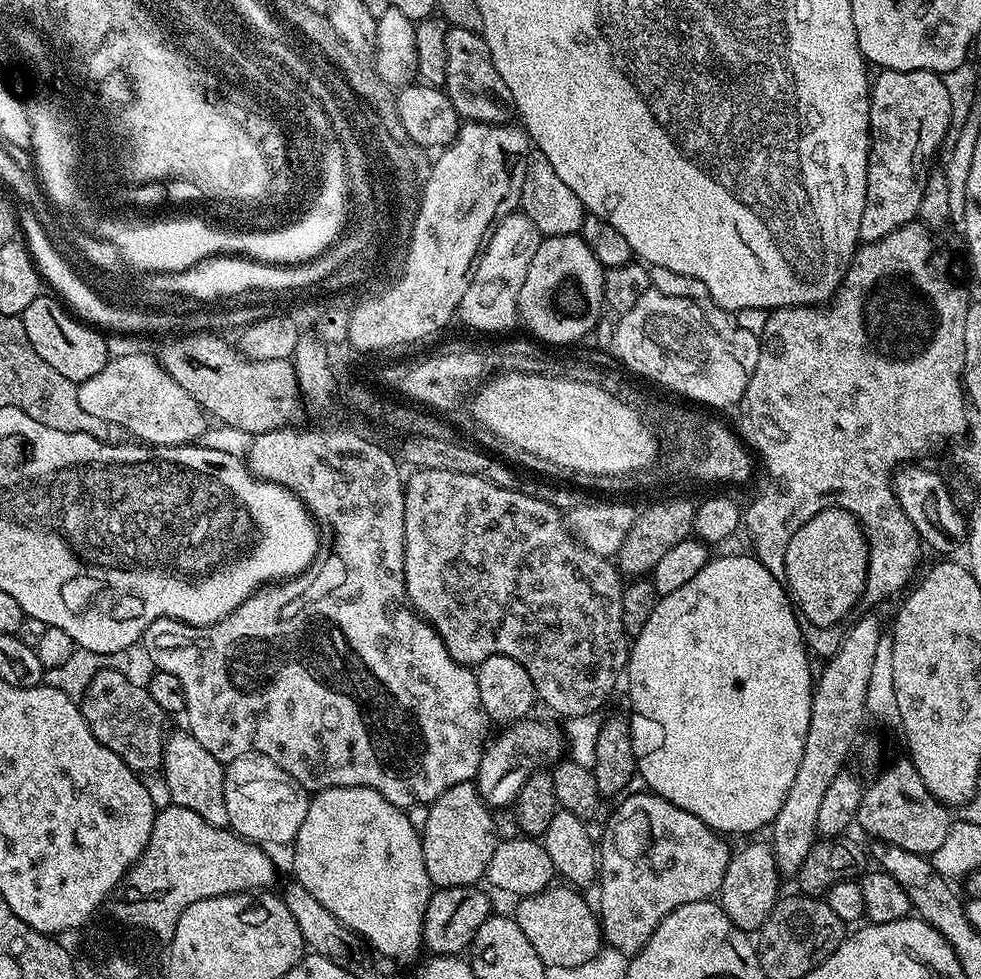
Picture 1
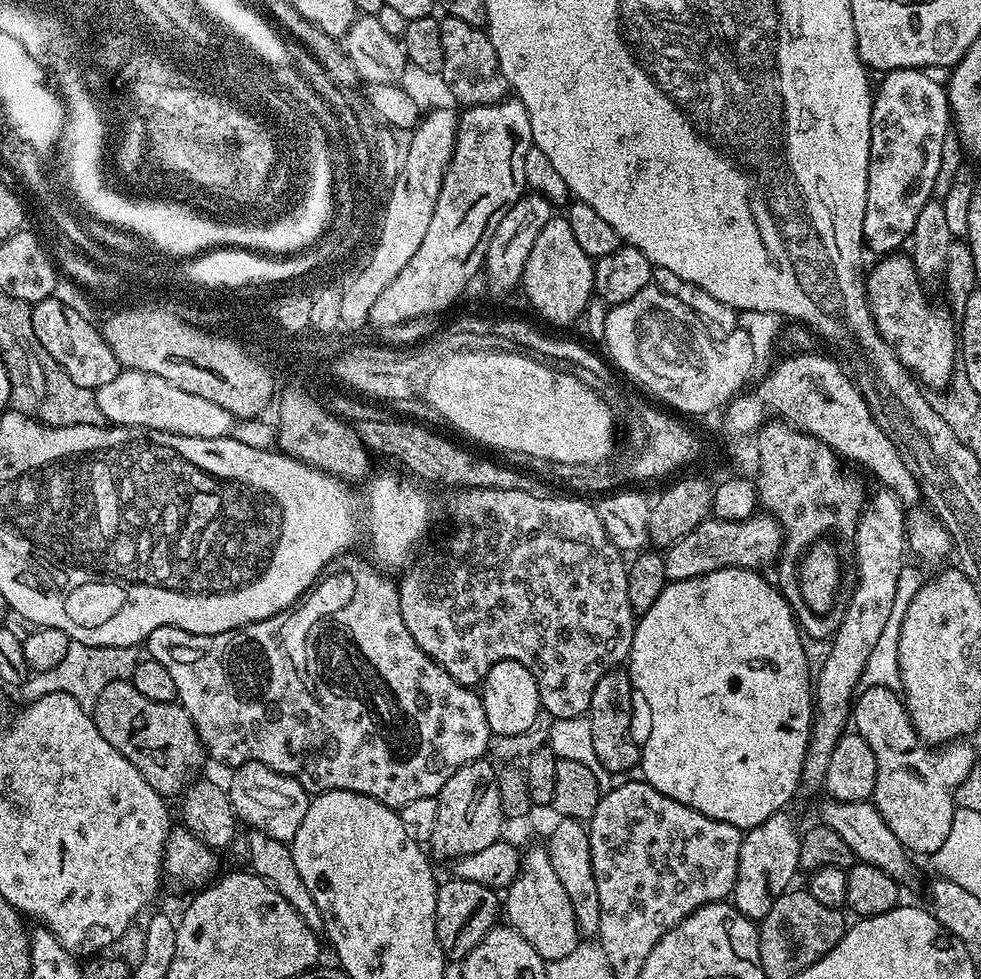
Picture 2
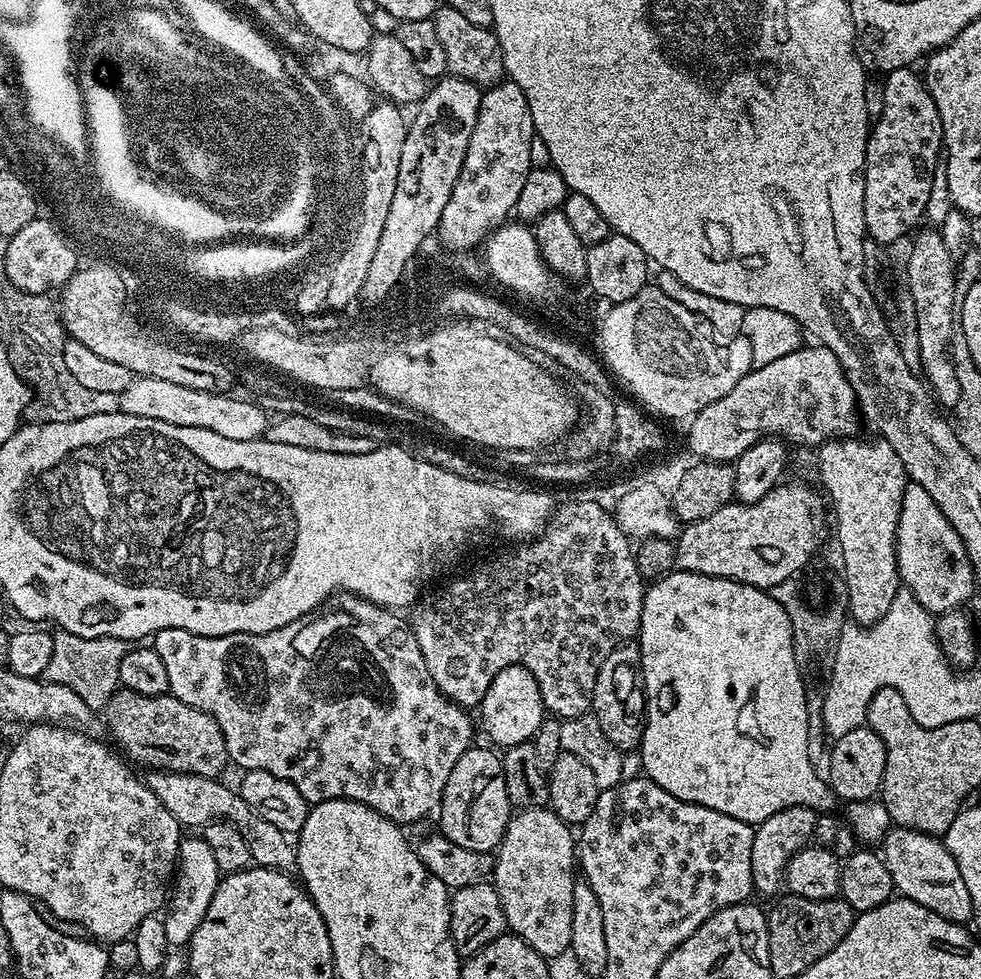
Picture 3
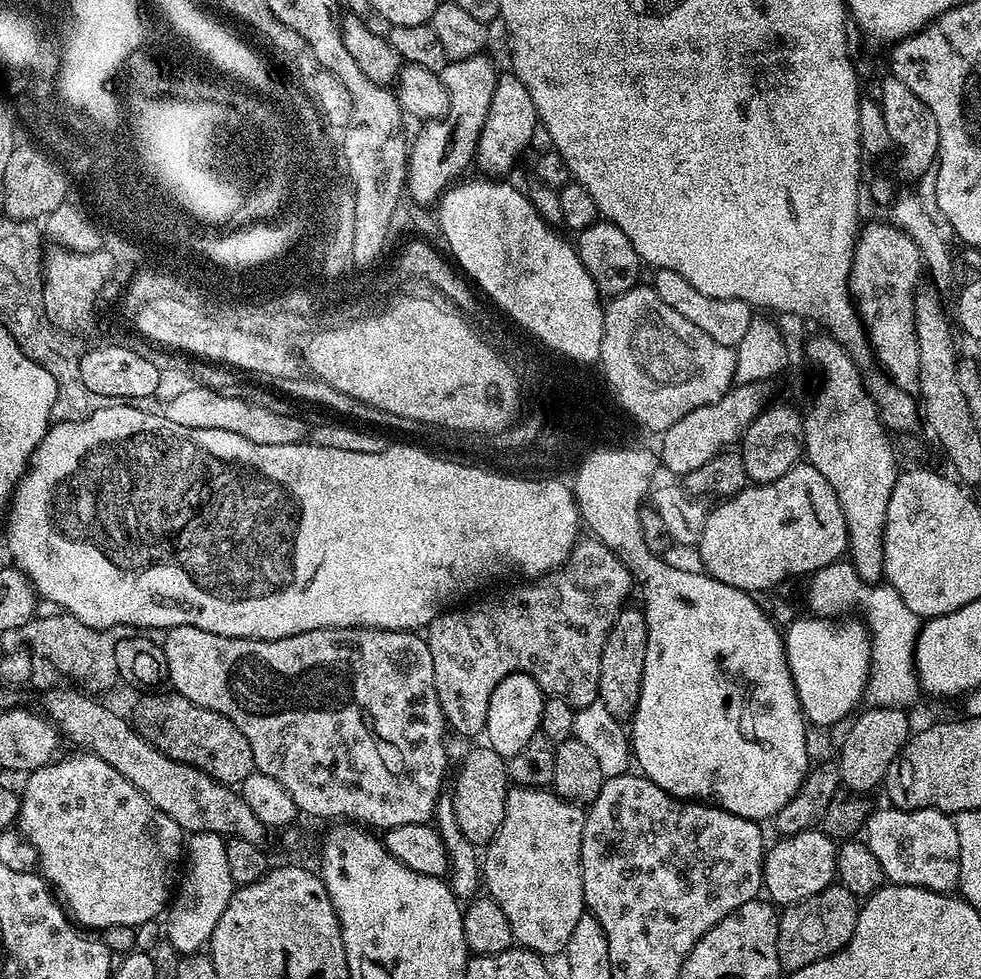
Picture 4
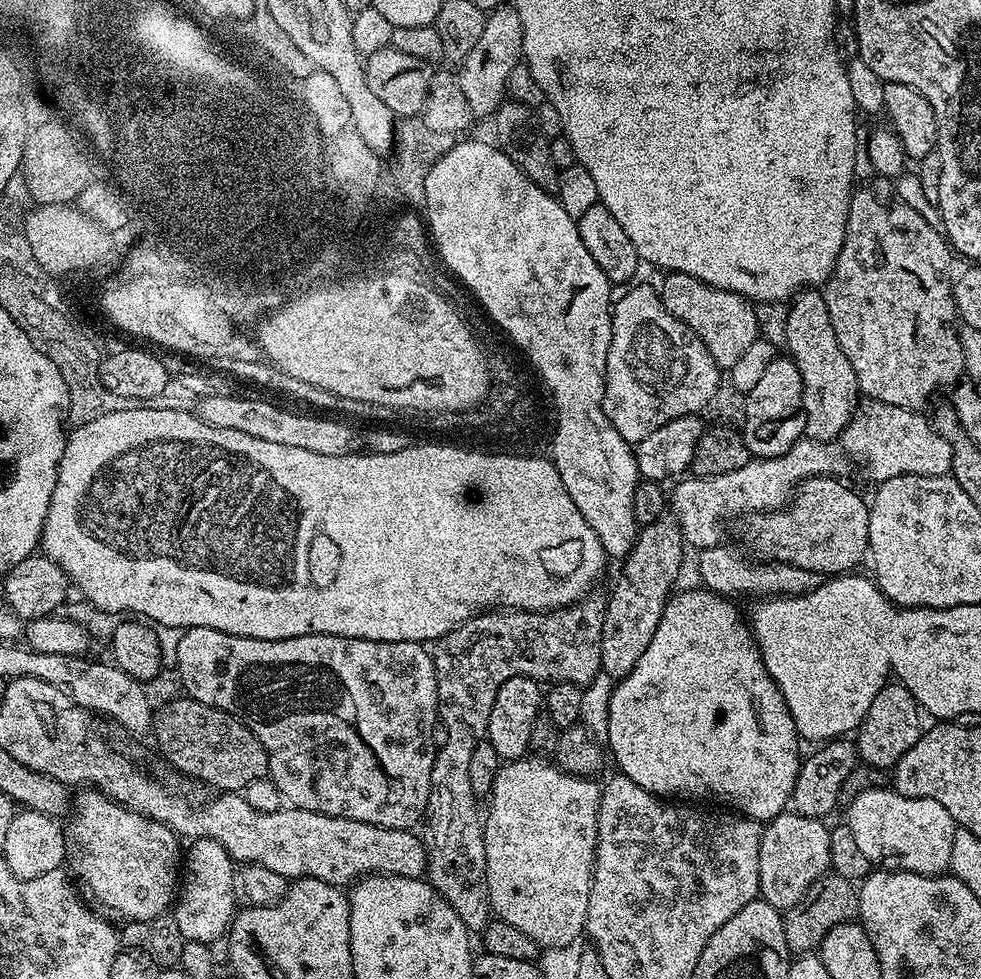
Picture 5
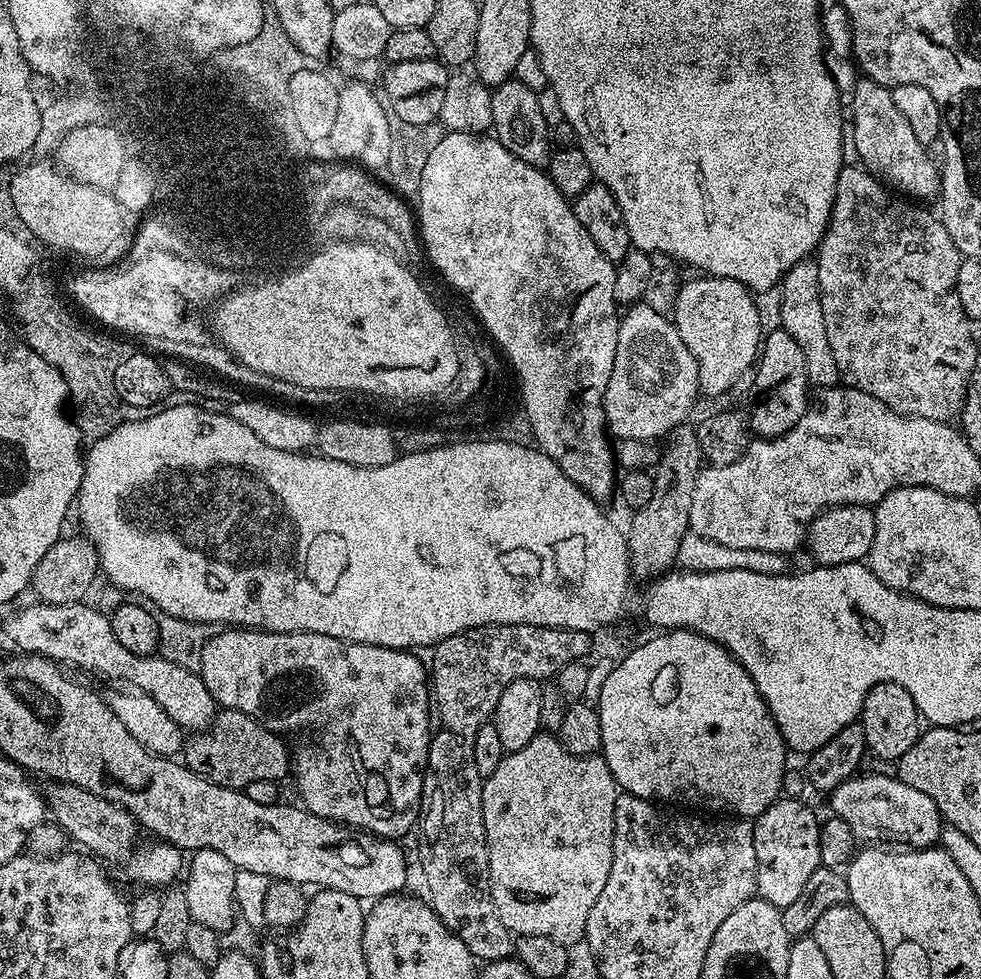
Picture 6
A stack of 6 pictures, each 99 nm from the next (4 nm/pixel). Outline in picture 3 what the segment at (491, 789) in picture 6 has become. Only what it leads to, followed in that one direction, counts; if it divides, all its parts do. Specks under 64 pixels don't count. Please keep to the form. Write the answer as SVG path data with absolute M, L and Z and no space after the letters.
M545 806L541 808L522 808L513 815L511 822L508 823L508 833L502 838L500 847L494 853L494 883L496 885L496 893L502 902L502 910L504 911L504 923L510 929L511 935L522 938L522 942L530 945L537 954L542 957L549 958L554 955L562 954L563 951L570 949L570 917L574 911L574 886L577 877L572 876L578 868L578 840L574 835L573 829L562 818L558 818L558 814L552 812L551 807Z

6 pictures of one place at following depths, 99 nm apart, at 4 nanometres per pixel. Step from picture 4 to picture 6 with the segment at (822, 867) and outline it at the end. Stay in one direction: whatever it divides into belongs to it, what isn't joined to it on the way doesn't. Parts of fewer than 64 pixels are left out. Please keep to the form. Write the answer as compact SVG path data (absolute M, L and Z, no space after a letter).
M778 798L760 816L755 817L754 858L756 859L756 896L778 909L790 906L802 894L810 874L821 867L821 821L800 800Z

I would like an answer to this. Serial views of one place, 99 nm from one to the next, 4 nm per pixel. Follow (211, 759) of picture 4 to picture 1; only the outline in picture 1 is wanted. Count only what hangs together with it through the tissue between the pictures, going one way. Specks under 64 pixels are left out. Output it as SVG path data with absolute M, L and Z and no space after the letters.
M105 666L86 686L79 706L94 738L98 738L102 746L114 750L114 754L118 754L118 758L122 758L133 772L145 774L155 768L157 771L163 765L166 714L162 706L156 705L154 698L150 698L147 687L135 685L118 668Z

